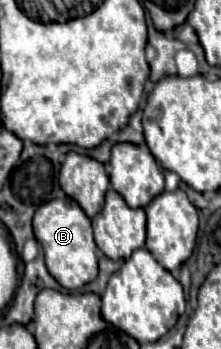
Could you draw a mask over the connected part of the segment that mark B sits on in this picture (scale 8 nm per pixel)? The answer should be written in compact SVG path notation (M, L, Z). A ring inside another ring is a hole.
M55 198L39 205L33 218L35 238L43 246L45 264L51 276L63 288L81 288L83 284L95 280L97 276L97 244L93 240L91 220L83 208L71 198Z

